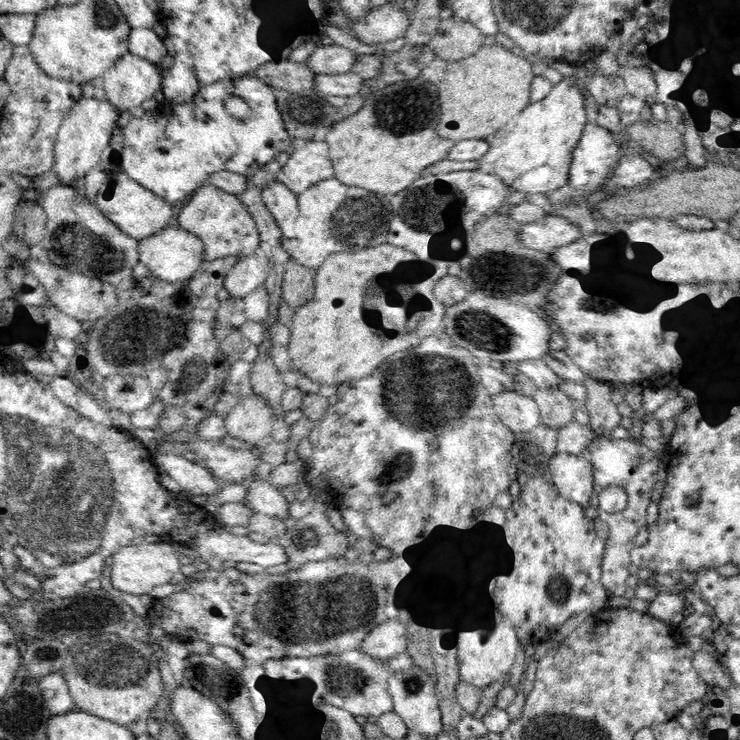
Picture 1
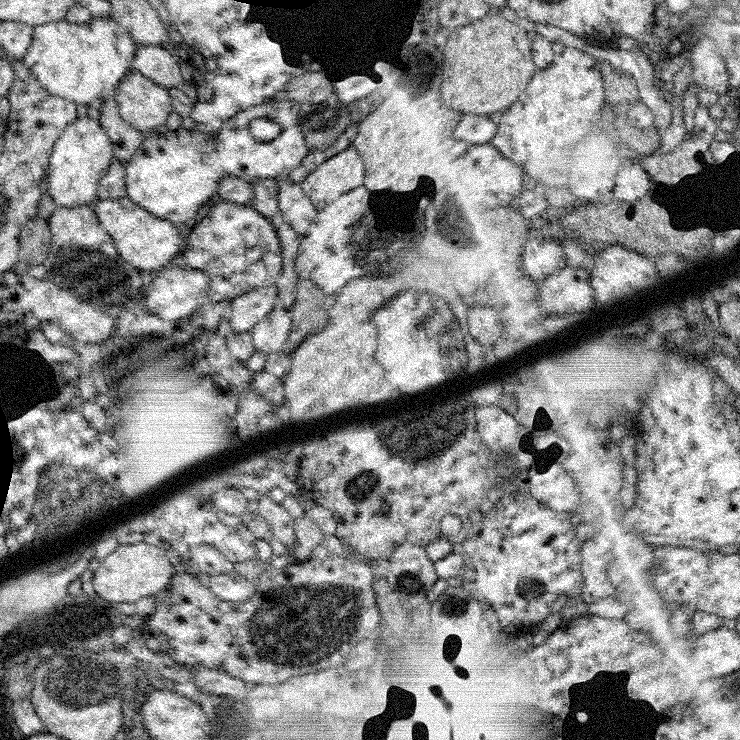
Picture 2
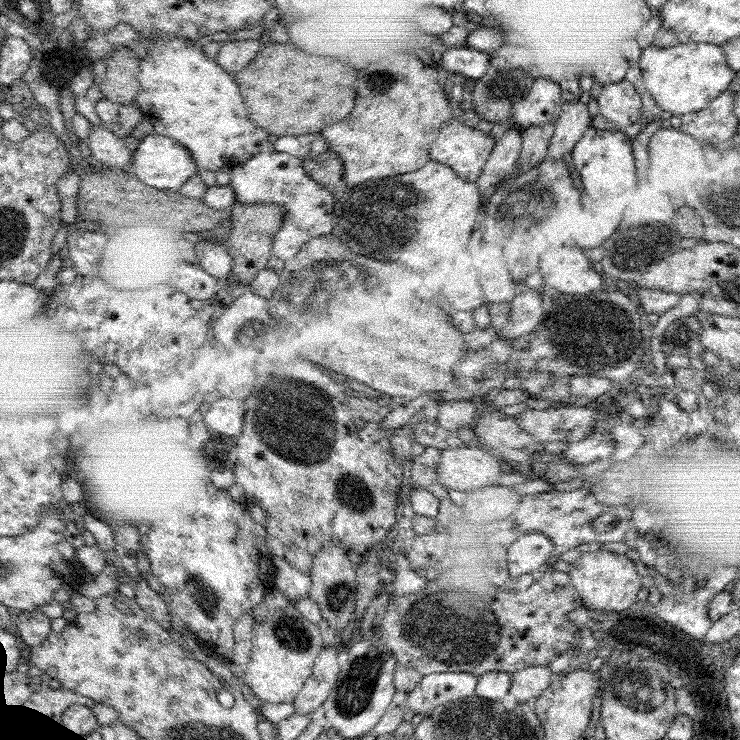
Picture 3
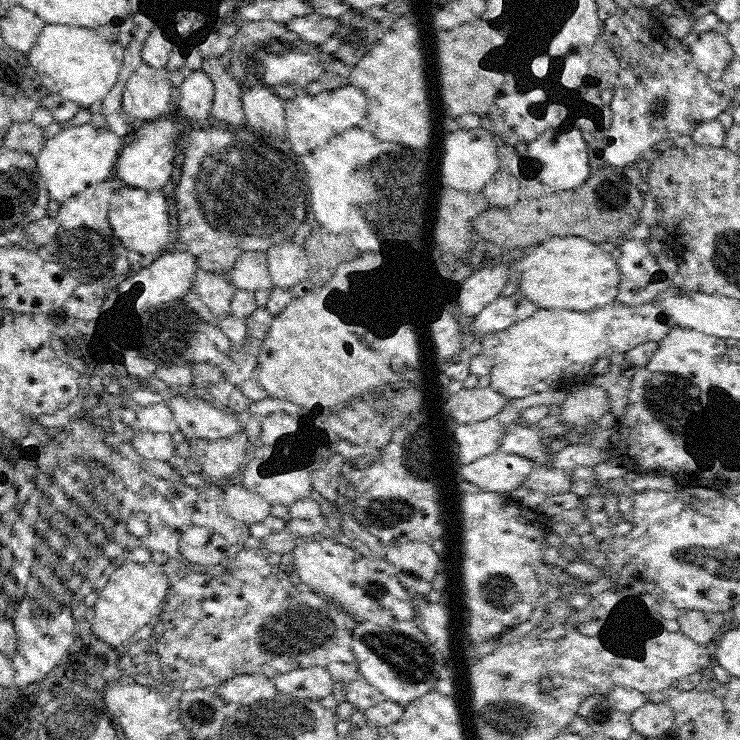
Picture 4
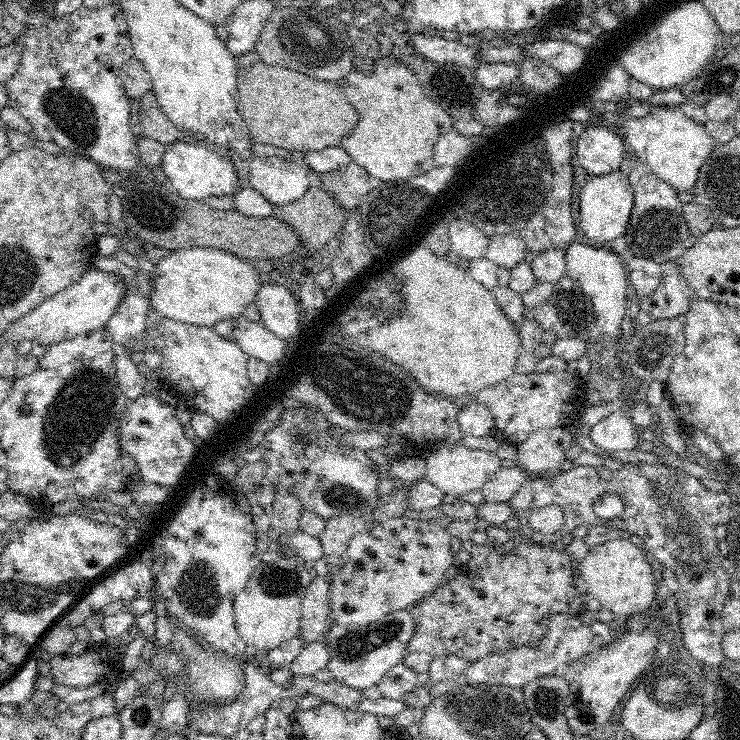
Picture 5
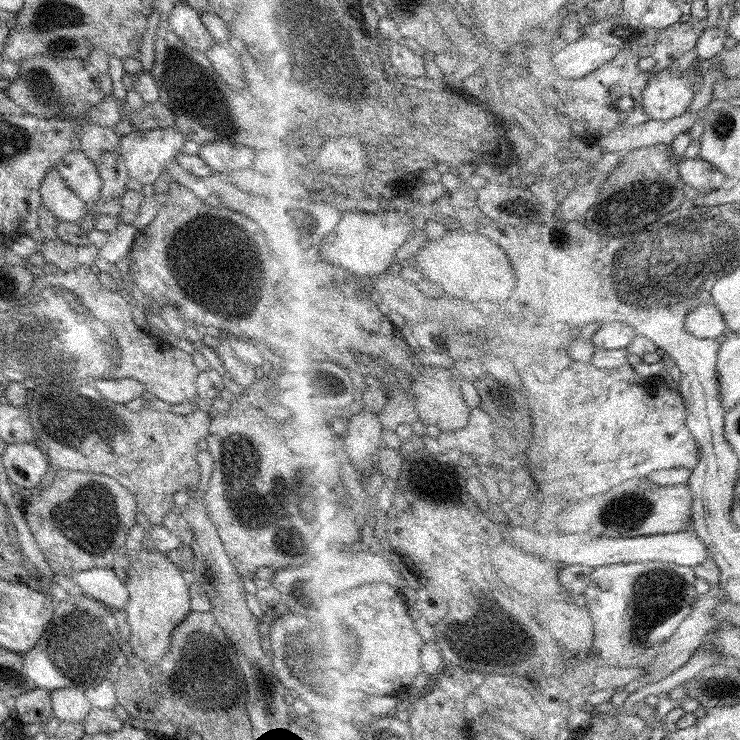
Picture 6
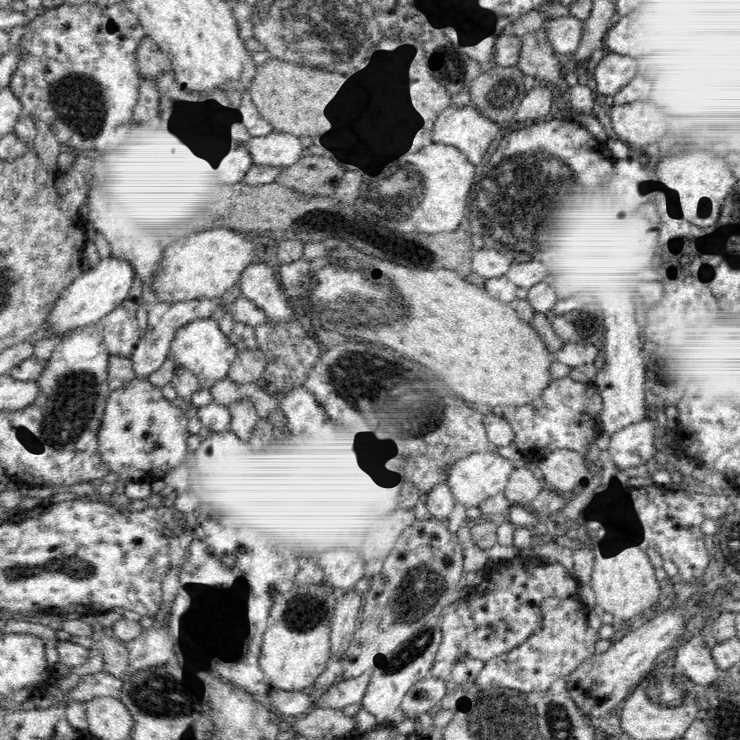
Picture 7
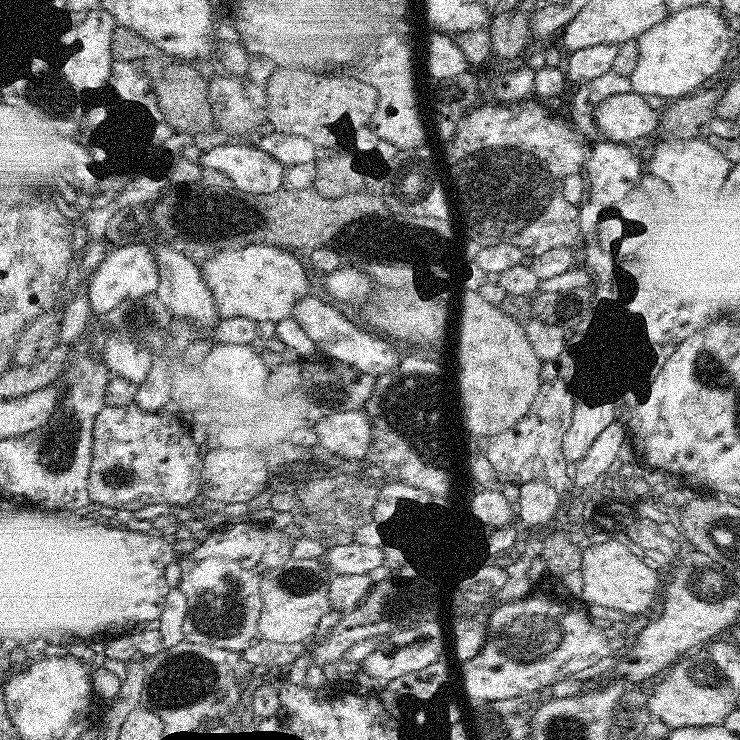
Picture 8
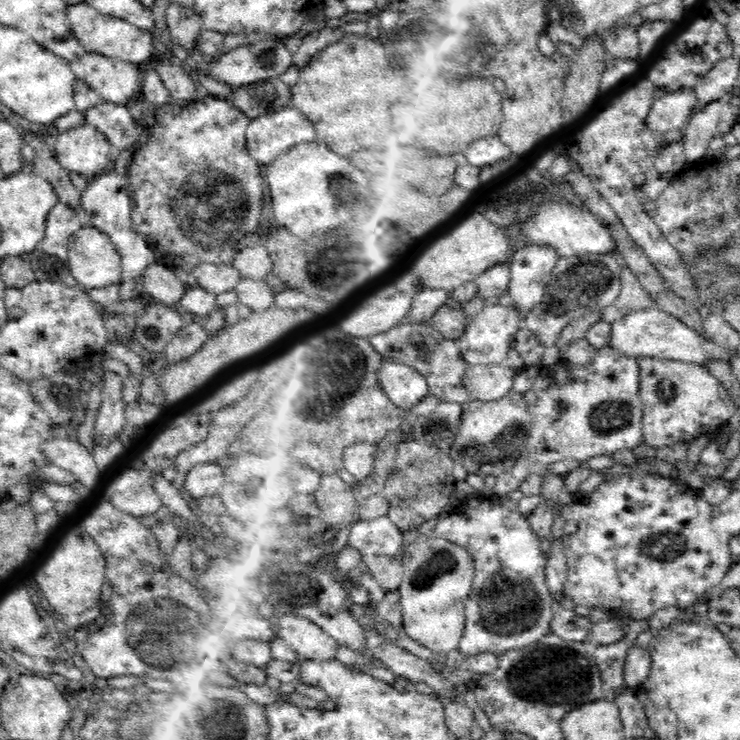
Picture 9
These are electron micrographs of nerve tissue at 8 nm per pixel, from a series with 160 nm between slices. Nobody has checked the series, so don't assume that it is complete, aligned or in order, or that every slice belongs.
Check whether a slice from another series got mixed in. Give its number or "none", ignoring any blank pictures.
6

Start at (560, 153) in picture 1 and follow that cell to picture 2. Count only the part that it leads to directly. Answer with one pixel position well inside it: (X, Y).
(538, 135)

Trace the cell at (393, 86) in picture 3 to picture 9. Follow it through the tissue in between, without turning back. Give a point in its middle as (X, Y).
(344, 93)

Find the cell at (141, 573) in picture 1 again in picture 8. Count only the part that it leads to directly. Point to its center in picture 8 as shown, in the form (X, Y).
(617, 578)

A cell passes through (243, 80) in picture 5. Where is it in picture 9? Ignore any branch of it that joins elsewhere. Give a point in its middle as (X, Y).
(441, 114)

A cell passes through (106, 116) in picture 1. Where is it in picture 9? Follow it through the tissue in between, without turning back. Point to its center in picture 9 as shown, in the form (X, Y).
(22, 202)

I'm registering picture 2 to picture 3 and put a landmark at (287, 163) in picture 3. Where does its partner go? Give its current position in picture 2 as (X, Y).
(469, 149)

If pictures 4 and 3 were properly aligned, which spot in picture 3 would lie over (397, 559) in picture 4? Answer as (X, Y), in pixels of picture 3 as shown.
(354, 567)

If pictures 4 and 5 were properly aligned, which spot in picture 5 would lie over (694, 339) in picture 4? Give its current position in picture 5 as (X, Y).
(61, 354)

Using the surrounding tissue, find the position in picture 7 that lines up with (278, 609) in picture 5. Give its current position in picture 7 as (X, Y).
(301, 649)

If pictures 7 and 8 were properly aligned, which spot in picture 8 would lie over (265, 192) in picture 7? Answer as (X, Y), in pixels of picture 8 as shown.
(284, 204)

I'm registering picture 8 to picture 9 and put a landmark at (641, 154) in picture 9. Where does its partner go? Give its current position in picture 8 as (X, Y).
(84, 179)

